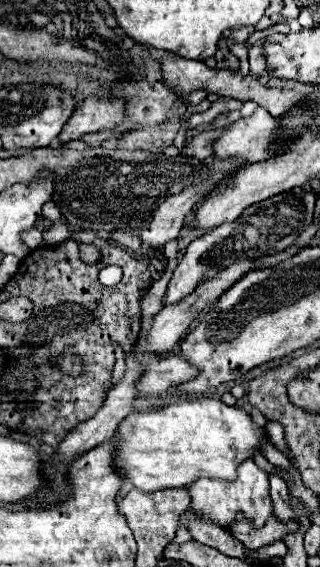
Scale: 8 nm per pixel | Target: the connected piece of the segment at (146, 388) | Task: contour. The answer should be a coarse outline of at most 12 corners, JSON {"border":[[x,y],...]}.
{"border":[[140,352],[138,396],[164,394],[196,376],[180,354]]}

